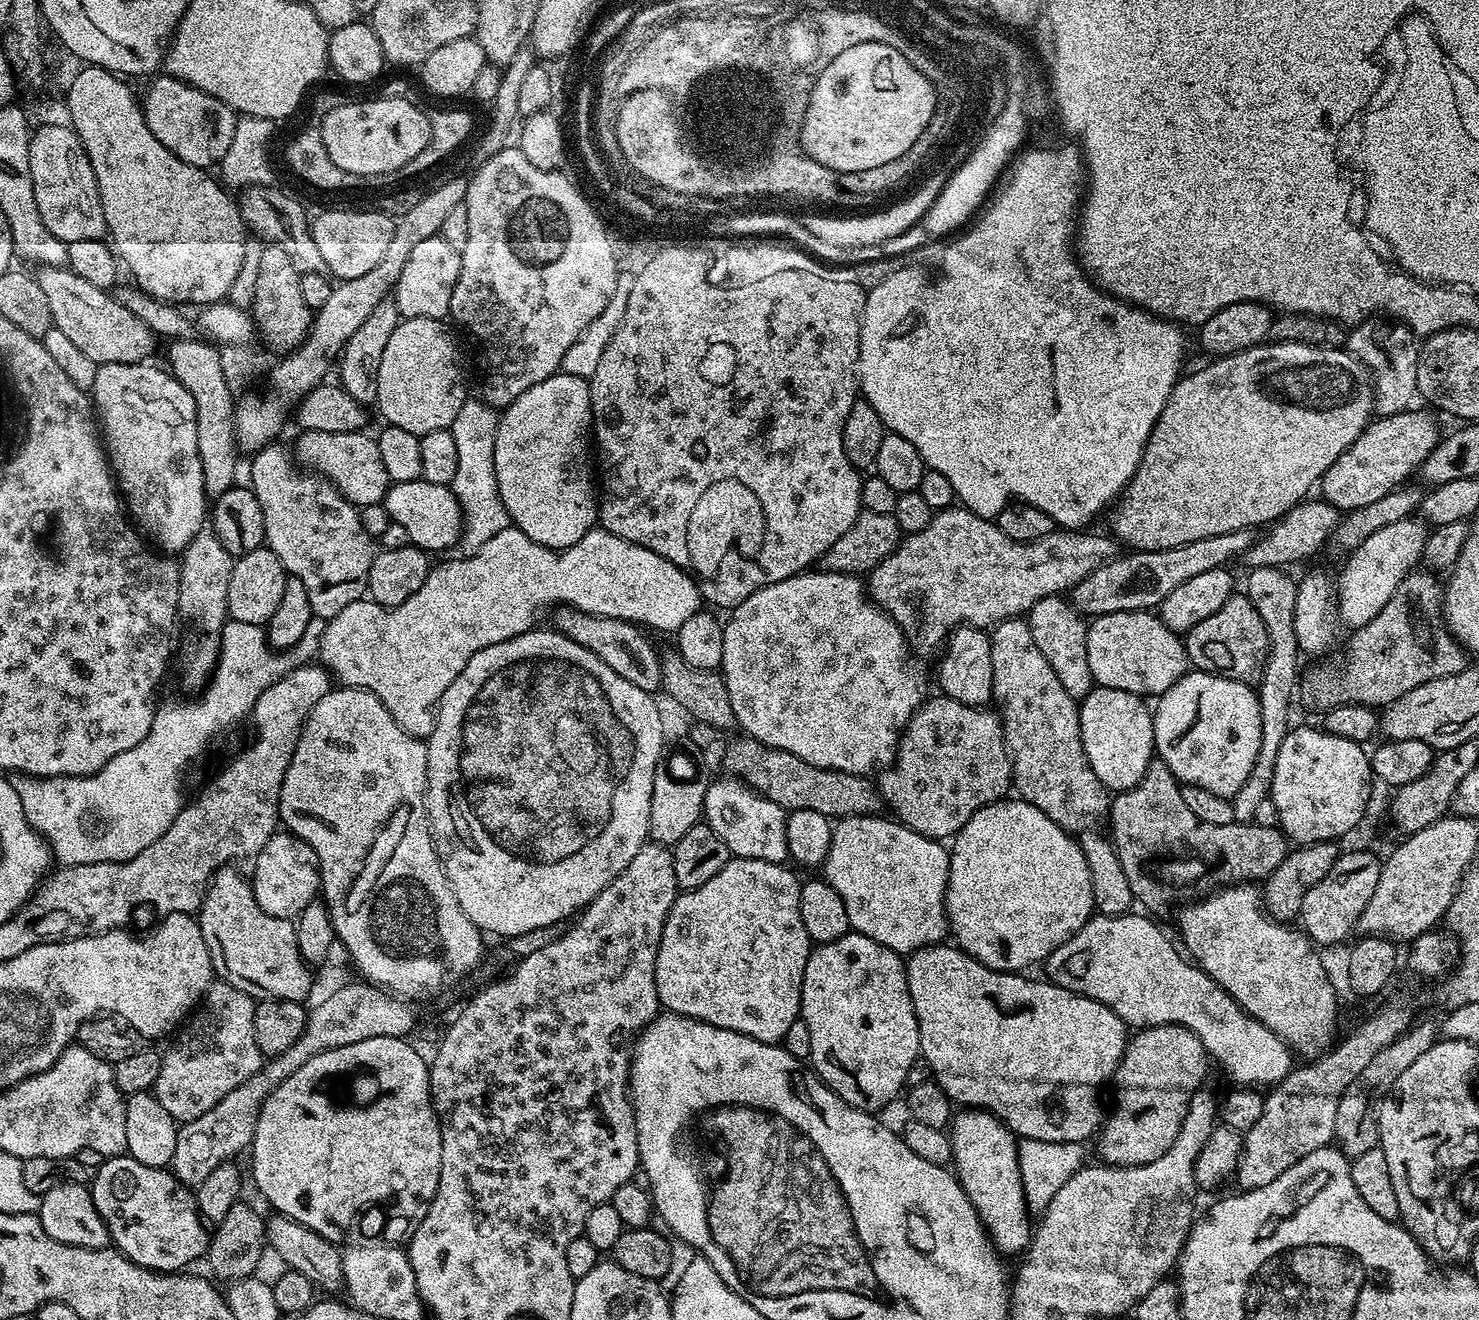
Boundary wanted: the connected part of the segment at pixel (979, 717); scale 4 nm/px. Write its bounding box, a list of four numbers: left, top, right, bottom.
[878,694,1013,842]

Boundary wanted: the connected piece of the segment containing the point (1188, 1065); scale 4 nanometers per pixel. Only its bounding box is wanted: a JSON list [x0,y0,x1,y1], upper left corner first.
[1099,1022,1210,1168]

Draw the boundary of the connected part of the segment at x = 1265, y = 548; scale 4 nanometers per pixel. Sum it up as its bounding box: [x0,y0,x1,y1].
[1243,498,1342,569]

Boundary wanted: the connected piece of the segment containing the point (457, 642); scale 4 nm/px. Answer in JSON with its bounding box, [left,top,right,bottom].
[318,526,702,738]

